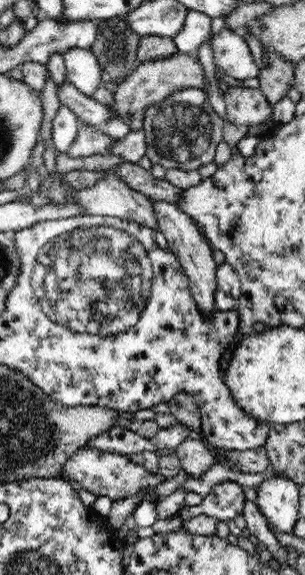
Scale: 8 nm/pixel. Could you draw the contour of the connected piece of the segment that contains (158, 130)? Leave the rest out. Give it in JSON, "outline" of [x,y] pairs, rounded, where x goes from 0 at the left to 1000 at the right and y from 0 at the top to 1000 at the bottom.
{"outline":[[[620,153],[548,169],[534,177],[475,190],[466,224],[479,235],[479,271],[498,287],[528,287],[541,294],[639,297],[662,287],[698,283],[711,252],[734,245],[731,212],[738,207],[698,191],[679,160],[669,155]]]}

